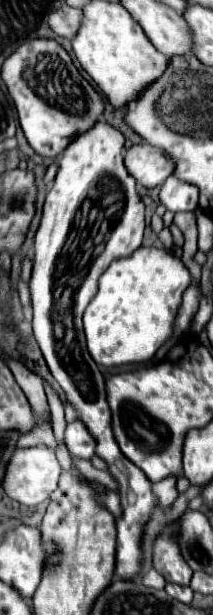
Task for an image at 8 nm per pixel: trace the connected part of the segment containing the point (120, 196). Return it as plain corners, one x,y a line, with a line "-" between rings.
99,120
97,126
93,126
93,130
87,130
85,134
81,134
81,138
75,138
65,148
65,154
59,156
59,172
57,172
53,188
47,194
41,226
35,234
33,276
31,276
29,288
31,288
31,300
33,300
33,334
47,360
47,366
53,378
65,390
67,400
77,408
79,418
85,422
85,426
97,440
97,456
101,456
109,464
109,472
119,482
123,516
117,520
117,570
115,572
119,578
129,580
141,568
141,534
143,534
143,524
147,522
147,518
151,516
155,508
155,496
151,492
149,478
145,478
145,474
121,454
113,438
111,412
109,412
107,398
105,398
103,374
87,352
83,322
81,322
81,316
87,304
97,294
97,280
103,274
103,270
115,258
131,256
141,246
141,238
145,230
145,206
137,194
133,178
125,170
125,164
123,164
125,146
123,144
125,144
123,134
111,124
107,124
105,120

